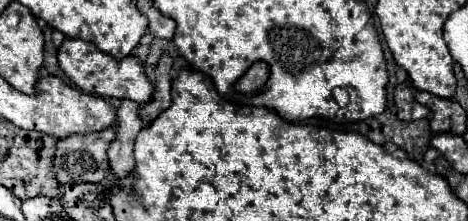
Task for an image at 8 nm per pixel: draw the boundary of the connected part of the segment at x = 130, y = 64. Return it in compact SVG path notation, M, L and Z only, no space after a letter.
M67 38L59 50L59 66L69 76L69 80L75 82L83 92L97 94L103 98L117 98L117 100L127 98L137 104L147 104L151 100L153 90L155 90L153 82L149 80L149 76L145 72L145 64L139 58L127 56L117 62L109 54L95 48L91 42Z

